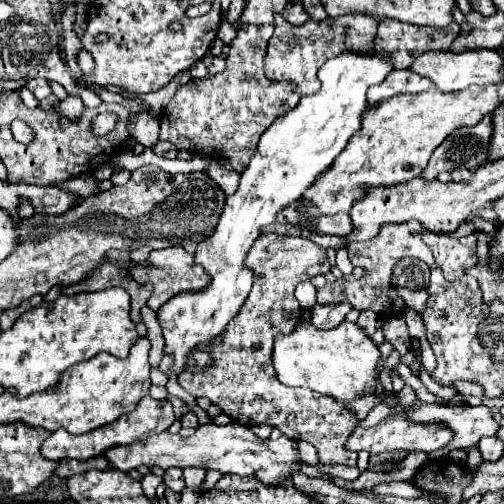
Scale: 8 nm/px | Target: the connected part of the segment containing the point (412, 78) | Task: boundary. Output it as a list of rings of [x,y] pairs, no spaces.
[[[393,69],[381,85],[373,85],[369,89],[367,101],[369,105],[375,105],[385,97],[393,97],[399,93],[421,93],[421,91],[427,91],[429,87],[431,87],[431,81],[417,73],[411,73],[407,69],[401,69],[401,71]]]

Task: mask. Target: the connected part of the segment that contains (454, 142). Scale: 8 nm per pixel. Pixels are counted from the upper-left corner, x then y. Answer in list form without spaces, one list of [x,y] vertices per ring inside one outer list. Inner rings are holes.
[[[483,117],[481,123],[473,127],[461,127],[433,151],[433,159],[429,159],[425,171],[421,173],[423,179],[433,181],[441,171],[453,169],[469,169],[475,171],[487,161],[487,145],[493,135],[491,117]]]

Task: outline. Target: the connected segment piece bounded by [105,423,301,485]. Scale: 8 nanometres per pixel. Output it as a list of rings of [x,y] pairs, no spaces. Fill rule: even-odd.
[[[239,423],[229,425],[199,425],[191,437],[171,435],[163,431],[159,435],[151,435],[143,441],[125,445],[125,447],[111,447],[105,457],[109,459],[113,469],[131,471],[141,465],[157,465],[161,469],[169,467],[201,467],[201,469],[215,469],[221,473],[237,473],[237,475],[255,475],[265,485],[281,485],[285,479],[291,479],[295,471],[301,469],[301,455],[297,449],[297,441],[287,439],[279,429],[273,429],[269,439],[259,439],[249,427]]]

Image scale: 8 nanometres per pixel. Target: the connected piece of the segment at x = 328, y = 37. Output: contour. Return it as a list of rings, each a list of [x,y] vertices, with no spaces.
[[[275,15],[275,33],[267,47],[265,57],[265,75],[275,81],[293,81],[297,83],[297,91],[301,95],[317,93],[317,69],[325,63],[325,59],[331,59],[339,55],[343,49],[355,49],[365,51],[373,49],[373,39],[377,35],[377,19],[371,15],[343,15],[337,19],[325,19],[325,21],[307,21],[303,25],[291,25],[281,15]]]

